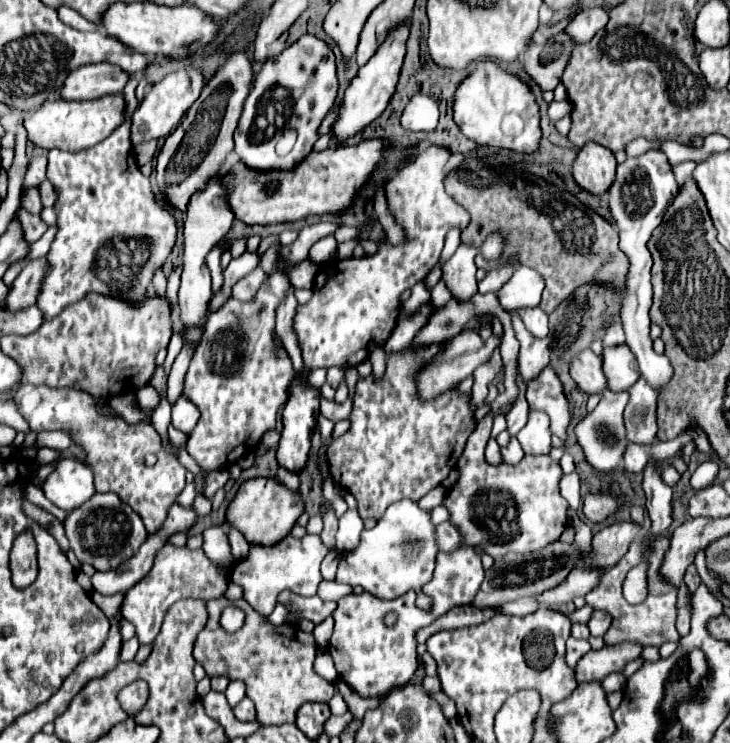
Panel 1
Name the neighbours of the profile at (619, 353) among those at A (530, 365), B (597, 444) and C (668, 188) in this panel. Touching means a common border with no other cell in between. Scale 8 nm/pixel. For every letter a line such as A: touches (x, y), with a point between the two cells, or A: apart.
A: apart
B: touches (615, 391)
C: touches (634, 358)

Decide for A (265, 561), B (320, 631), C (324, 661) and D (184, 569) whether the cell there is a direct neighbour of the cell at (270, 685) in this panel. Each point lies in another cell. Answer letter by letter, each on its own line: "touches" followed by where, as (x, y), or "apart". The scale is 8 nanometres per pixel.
A: touches (253, 608)
B: touches (315, 641)
C: touches (316, 670)
D: touches (214, 598)

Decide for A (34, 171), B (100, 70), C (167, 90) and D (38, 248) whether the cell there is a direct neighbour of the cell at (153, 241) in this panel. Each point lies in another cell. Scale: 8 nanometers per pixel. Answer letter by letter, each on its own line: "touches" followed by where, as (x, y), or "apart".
A: touches (46, 166)
B: touches (126, 84)
C: touches (131, 125)
D: touches (53, 239)

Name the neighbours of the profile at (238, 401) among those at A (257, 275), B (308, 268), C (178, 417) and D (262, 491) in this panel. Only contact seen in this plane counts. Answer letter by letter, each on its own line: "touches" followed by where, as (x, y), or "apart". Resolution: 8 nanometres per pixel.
A: touches (254, 294)
B: touches (291, 267)
C: touches (197, 410)
D: apart

